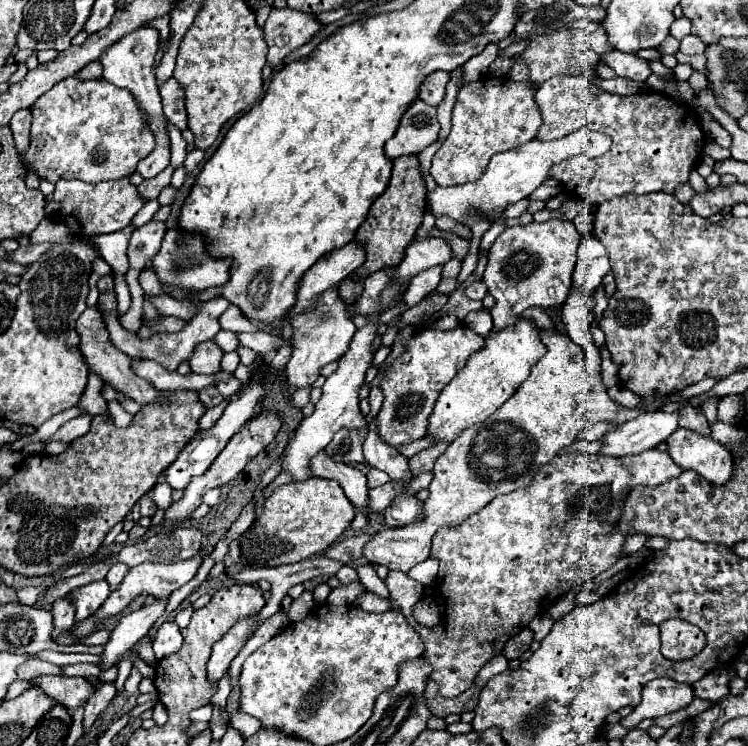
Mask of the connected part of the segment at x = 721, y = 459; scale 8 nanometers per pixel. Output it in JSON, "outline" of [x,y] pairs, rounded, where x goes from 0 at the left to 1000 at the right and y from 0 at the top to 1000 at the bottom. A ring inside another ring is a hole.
{"outline":[[[906,574],[890,587],[896,614],[912,630],[930,630],[949,649],[971,649],[979,638],[979,611],[971,598],[955,587],[928,582],[925,576]]]}

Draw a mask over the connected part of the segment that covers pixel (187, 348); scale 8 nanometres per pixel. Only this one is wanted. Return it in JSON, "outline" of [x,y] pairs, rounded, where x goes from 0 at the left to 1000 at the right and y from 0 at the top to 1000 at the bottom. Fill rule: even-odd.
{"outline":[[[286,399],[286,402],[278,402],[278,405],[265,405],[265,421],[251,432],[251,437],[235,448],[225,448],[225,450],[201,450],[198,456],[187,456],[182,448],[166,442],[158,432],[158,424],[150,421],[150,418],[136,418],[139,424],[139,434],[147,445],[147,456],[150,461],[163,469],[166,475],[171,475],[174,480],[195,480],[195,483],[206,483],[211,488],[217,488],[222,496],[235,496],[243,485],[251,485],[254,477],[259,475],[262,464],[275,458],[275,456],[283,456],[291,445],[294,445],[294,434],[291,434],[291,426],[294,421],[307,410],[307,405],[302,405],[299,399]]]}

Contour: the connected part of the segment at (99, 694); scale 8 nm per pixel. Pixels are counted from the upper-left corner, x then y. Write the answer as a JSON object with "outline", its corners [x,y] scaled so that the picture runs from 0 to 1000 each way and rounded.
{"outline":[[[142,914],[136,920],[131,920],[126,925],[126,930],[120,933],[120,941],[115,941],[115,952],[112,952],[112,979],[120,979],[123,971],[128,968],[131,957],[147,944],[147,938],[155,930],[155,920],[152,914]]]}

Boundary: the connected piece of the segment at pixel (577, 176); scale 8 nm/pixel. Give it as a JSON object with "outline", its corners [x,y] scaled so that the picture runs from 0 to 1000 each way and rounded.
{"outline":[[[754,99],[730,107],[719,123],[717,137],[725,153],[725,169],[717,188],[743,188],[770,172],[786,172],[813,180],[818,198],[799,212],[759,212],[738,223],[733,239],[746,241],[762,257],[805,273],[832,260],[898,260],[909,244],[920,244],[922,225],[939,206],[944,182],[930,164],[930,150],[912,137],[904,137],[885,123],[853,123],[826,129],[797,118],[778,99]]]}

